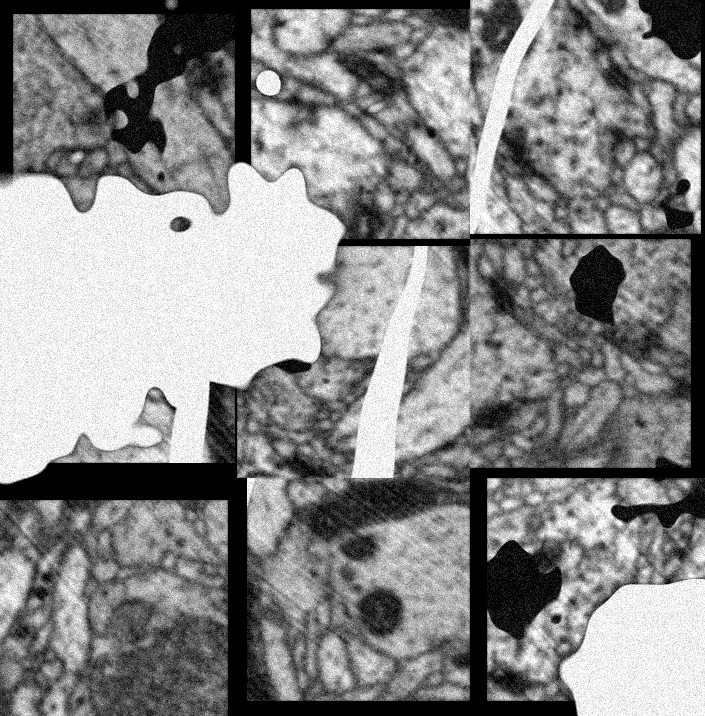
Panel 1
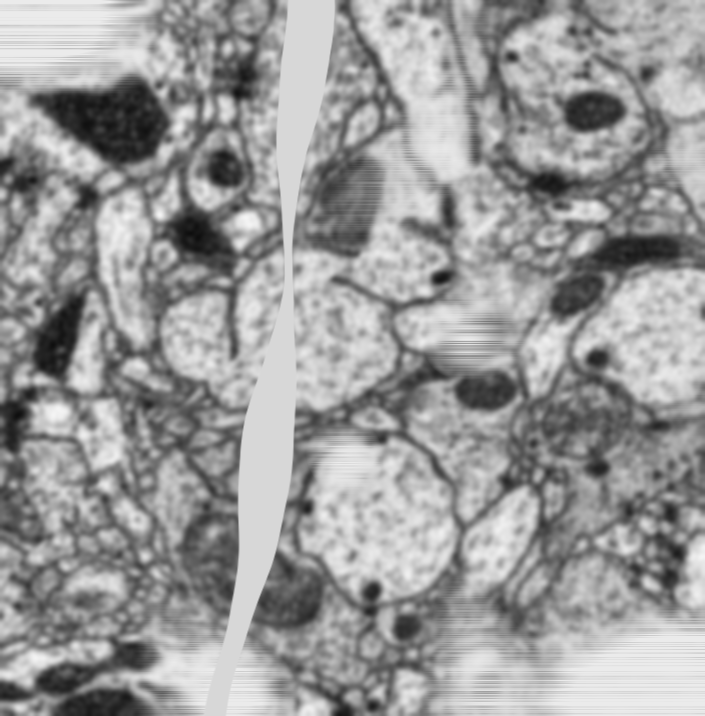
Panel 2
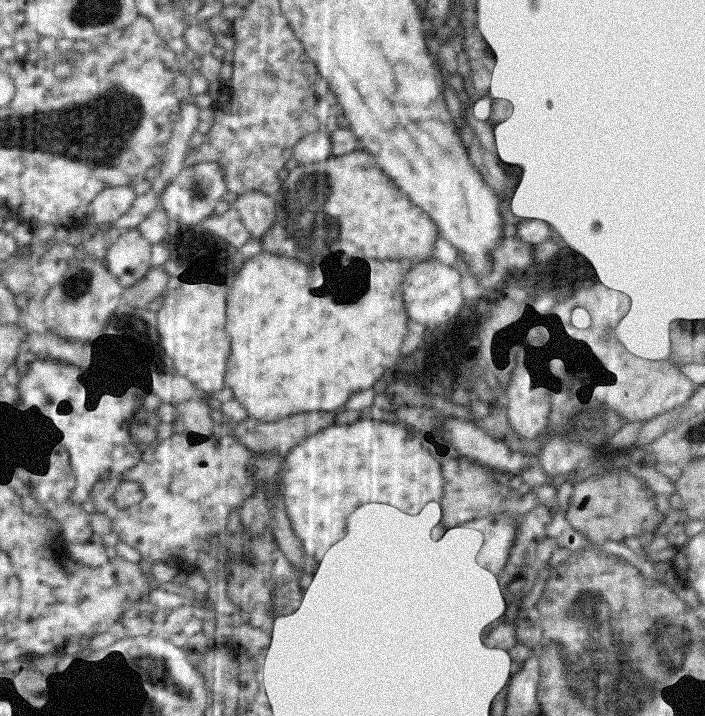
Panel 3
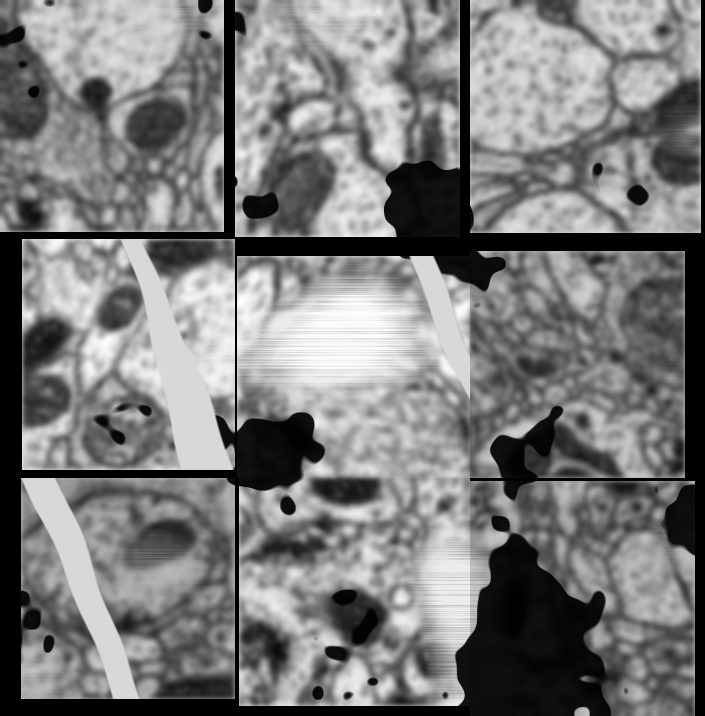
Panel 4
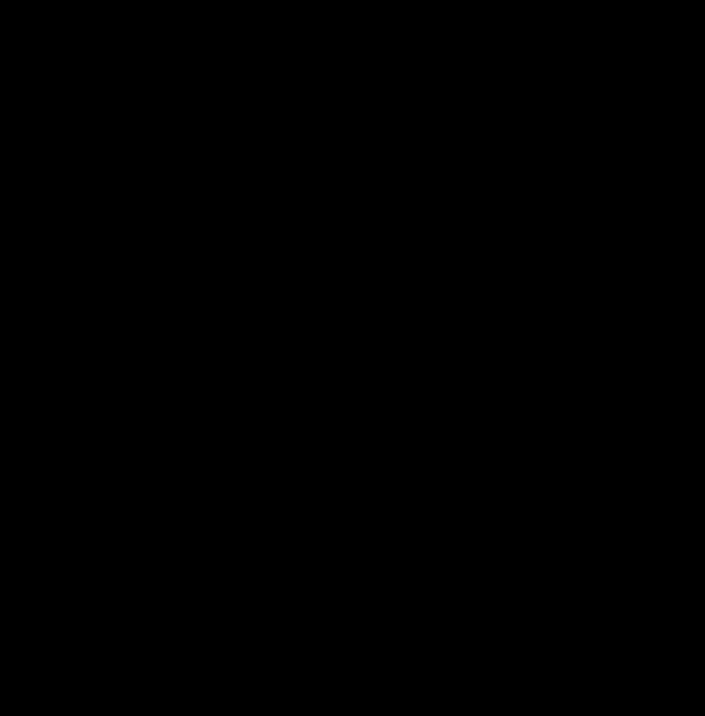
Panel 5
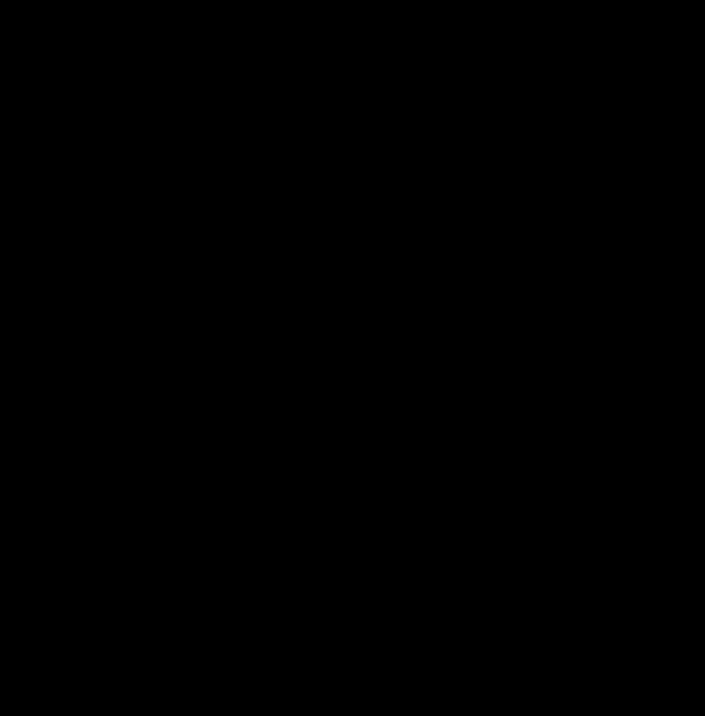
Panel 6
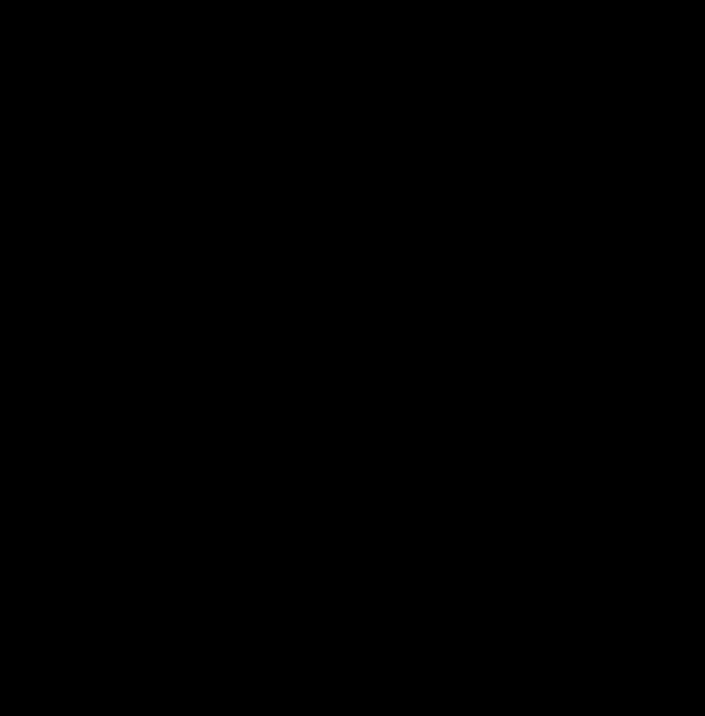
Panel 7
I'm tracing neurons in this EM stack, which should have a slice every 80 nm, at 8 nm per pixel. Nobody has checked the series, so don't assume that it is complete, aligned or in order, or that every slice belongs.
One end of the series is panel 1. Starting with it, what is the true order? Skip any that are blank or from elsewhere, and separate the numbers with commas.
1, 3, 2, 4

